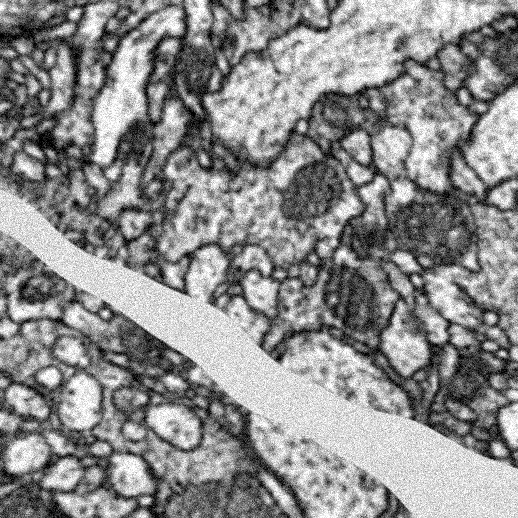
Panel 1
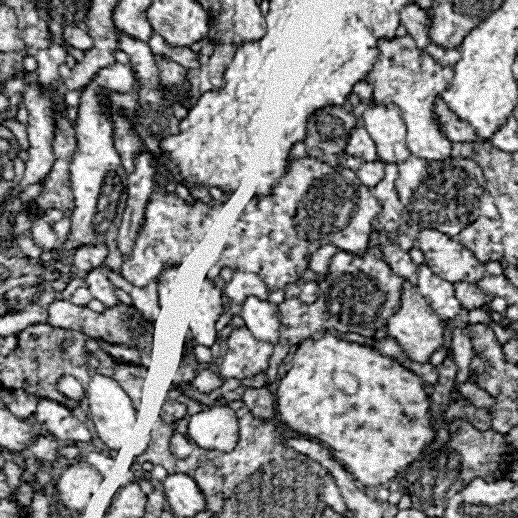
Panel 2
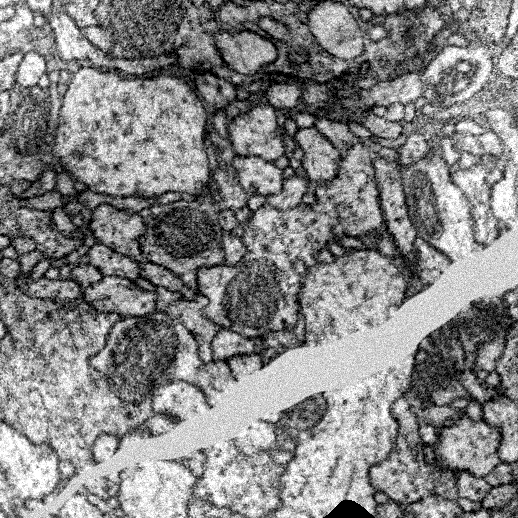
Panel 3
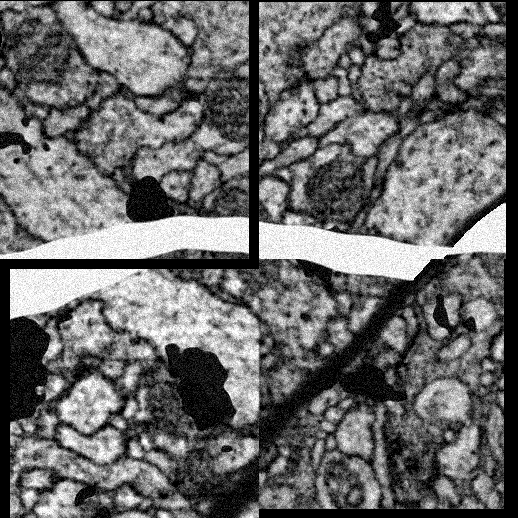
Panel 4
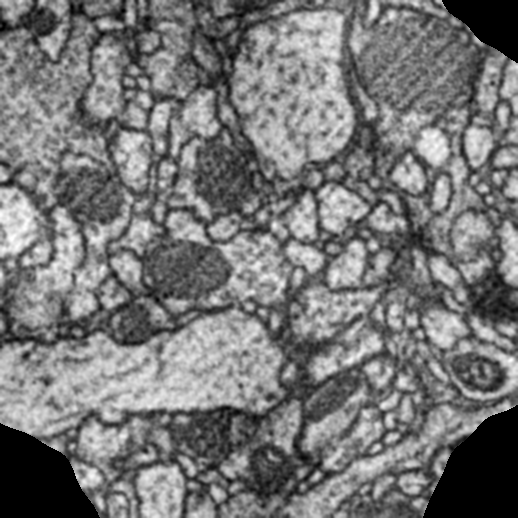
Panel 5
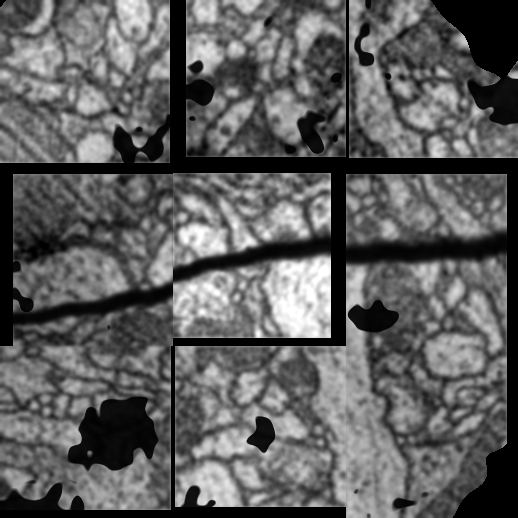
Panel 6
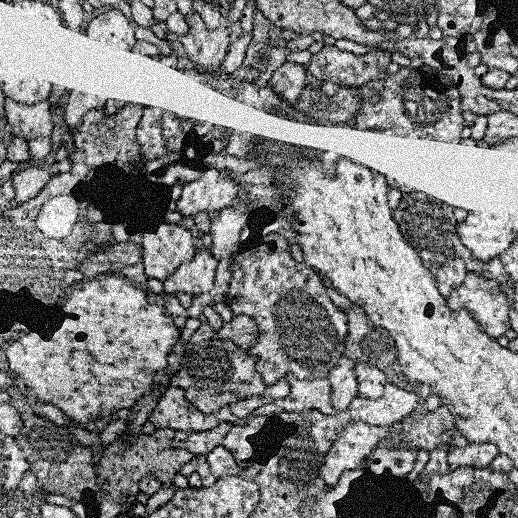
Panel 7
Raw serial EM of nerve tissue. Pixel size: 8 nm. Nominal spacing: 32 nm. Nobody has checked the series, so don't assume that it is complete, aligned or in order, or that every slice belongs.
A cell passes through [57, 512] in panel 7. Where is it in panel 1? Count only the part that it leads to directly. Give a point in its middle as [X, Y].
[517, 420]

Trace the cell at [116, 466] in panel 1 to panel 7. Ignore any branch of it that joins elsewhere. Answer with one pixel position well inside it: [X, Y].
[27, 183]

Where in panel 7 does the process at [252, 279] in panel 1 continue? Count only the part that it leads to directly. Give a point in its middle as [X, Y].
[197, 276]

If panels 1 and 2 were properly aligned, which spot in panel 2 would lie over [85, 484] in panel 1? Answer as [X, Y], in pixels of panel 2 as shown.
[151, 511]

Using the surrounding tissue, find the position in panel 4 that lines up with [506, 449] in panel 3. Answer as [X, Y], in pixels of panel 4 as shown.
[69, 433]

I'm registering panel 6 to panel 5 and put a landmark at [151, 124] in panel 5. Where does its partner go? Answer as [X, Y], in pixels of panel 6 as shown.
[82, 392]

